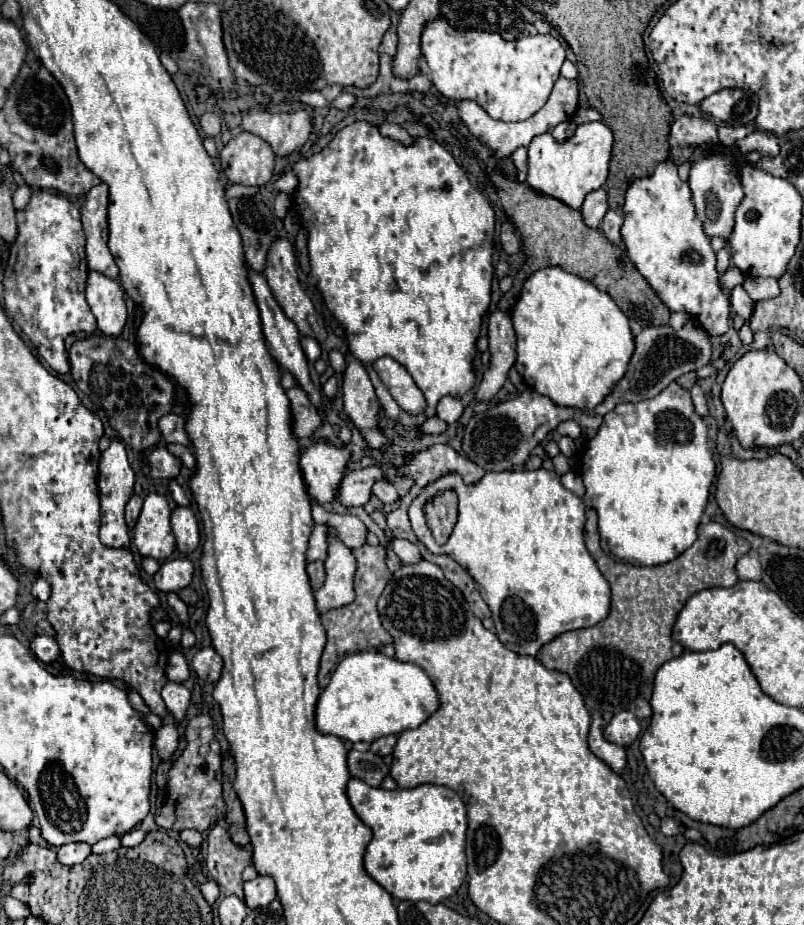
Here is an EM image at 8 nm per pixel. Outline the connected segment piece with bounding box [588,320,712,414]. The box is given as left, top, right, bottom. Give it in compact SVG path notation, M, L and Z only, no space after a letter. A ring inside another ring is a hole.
M688 320L682 330L674 330L670 326L644 328L636 336L636 350L634 350L634 356L630 360L628 372L614 386L614 390L606 396L606 400L598 408L590 410L588 414L606 414L612 408L616 408L616 404L640 402L640 400L652 398L652 396L660 394L670 382L680 378L682 374L696 372L698 368L710 364L710 358L712 358L710 336L694 320Z

